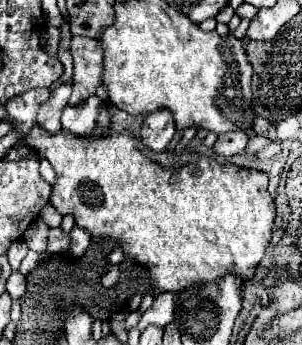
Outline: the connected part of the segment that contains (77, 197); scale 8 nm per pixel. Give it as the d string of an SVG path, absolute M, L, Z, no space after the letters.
M36 124L26 136L26 144L38 150L38 154L56 170L58 180L52 186L50 204L60 214L72 214L76 226L90 230L92 236L110 236L118 242L126 252L126 258L140 260L150 268L152 286L158 286L162 292L178 292L186 286L208 284L228 270L238 278L250 278L268 248L274 212L272 196L266 190L268 176L260 170L218 164L208 156L200 156L184 168L164 168L140 152L136 136L128 130L100 138L86 138L70 132L48 134Z

